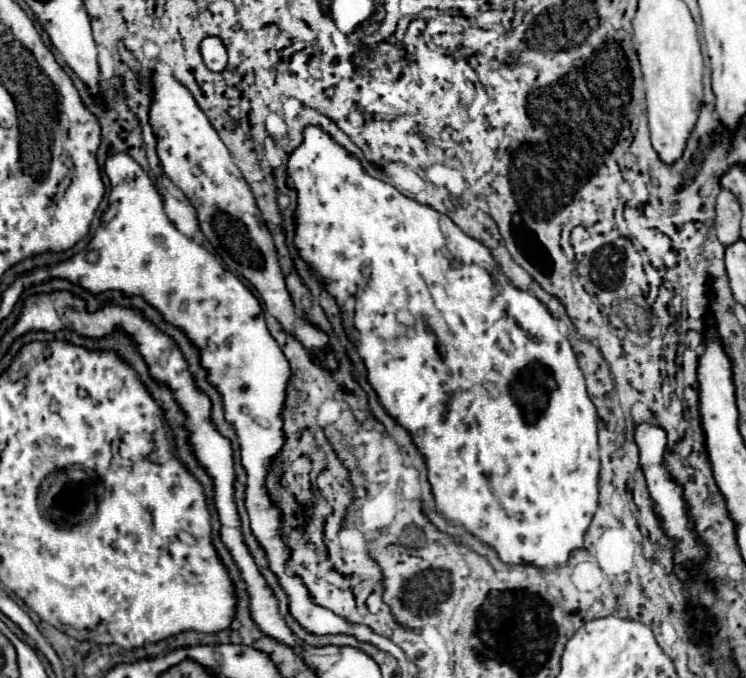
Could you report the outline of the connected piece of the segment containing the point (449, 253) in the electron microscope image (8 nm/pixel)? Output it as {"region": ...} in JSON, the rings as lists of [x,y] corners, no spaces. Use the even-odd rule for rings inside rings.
{"region":[[[307,126],[303,130],[303,142],[291,152],[287,160],[287,188],[297,192],[297,208],[295,208],[295,238],[293,244],[297,248],[297,254],[303,262],[307,262],[313,270],[315,276],[323,278],[325,290],[337,300],[341,306],[343,314],[343,326],[349,336],[349,340],[357,346],[357,354],[361,356],[365,368],[367,368],[367,382],[371,388],[377,392],[377,398],[385,412],[401,426],[405,428],[419,454],[427,462],[427,480],[431,484],[431,494],[435,498],[435,508],[437,512],[453,524],[461,524],[469,534],[479,538],[485,546],[493,548],[497,556],[509,564],[533,564],[537,568],[557,568],[567,564],[569,556],[573,550],[583,548],[585,532],[591,526],[593,514],[597,512],[599,506],[599,472],[601,472],[601,462],[599,462],[599,444],[597,444],[597,408],[591,402],[585,386],[583,372],[577,364],[577,356],[569,344],[569,338],[559,332],[559,320],[547,310],[547,306],[533,296],[527,290],[515,288],[509,278],[503,274],[501,266],[495,262],[489,246],[479,242],[473,236],[467,236],[449,216],[433,210],[427,204],[419,204],[413,198],[407,198],[401,194],[395,186],[389,182],[383,182],[379,178],[373,178],[365,172],[361,162],[345,148],[341,148],[329,132],[325,132],[321,126]],[[401,310],[407,310],[413,316],[413,324],[407,326],[399,322],[397,314]],[[441,350],[451,350],[451,374],[445,368],[443,354]],[[539,360],[551,370],[549,386],[551,386],[551,396],[549,396],[549,408],[543,412],[535,424],[525,422],[519,406],[509,398],[509,382],[513,382],[515,374],[529,362]]]}

